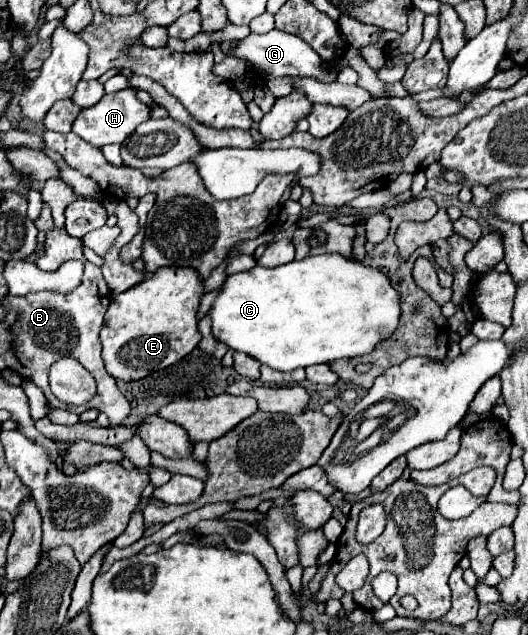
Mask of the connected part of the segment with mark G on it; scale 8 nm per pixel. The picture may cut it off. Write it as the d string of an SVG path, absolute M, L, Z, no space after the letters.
M271 30L267 34L251 34L235 46L235 54L243 60L249 60L255 70L267 78L281 78L281 76L311 76L315 80L331 82L337 78L337 72L331 66L325 66L319 56L315 56L315 50L299 40L299 36L283 32L283 30Z

